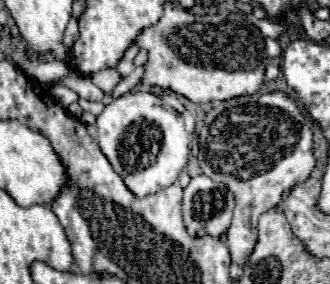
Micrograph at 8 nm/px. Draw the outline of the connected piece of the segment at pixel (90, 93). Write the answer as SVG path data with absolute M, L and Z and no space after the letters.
M64 77L60 81L56 81L56 85L64 85L72 91L76 91L82 99L88 99L88 101L102 101L104 99L104 91L100 87L96 87L88 77L78 77L78 79L72 79L72 77Z

